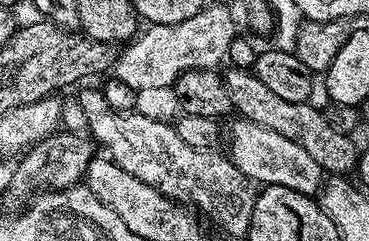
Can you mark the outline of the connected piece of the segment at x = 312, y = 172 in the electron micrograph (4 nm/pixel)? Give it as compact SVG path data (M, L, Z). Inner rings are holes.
M235 118L231 125L226 125L225 140L231 143L229 155L232 162L259 186L272 184L285 186L289 190L297 190L297 194L314 197L325 183L325 173L313 157L297 142L289 142L289 138L277 134L277 130L265 130L265 126L257 126L257 122Z

